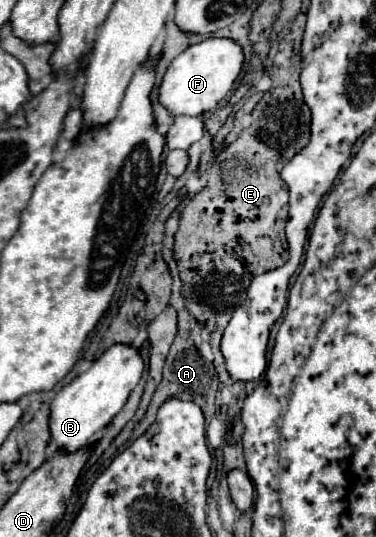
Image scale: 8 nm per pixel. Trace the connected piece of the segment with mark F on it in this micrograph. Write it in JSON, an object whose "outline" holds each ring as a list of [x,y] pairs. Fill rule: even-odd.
{"outline":[[[206,38],[194,46],[188,46],[180,56],[176,56],[166,70],[160,90],[158,102],[172,116],[200,116],[214,108],[232,88],[244,64],[242,48],[228,38]]]}

